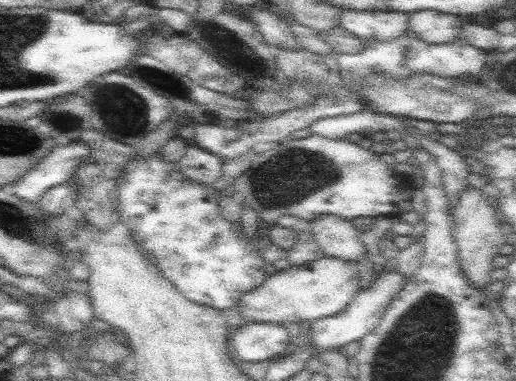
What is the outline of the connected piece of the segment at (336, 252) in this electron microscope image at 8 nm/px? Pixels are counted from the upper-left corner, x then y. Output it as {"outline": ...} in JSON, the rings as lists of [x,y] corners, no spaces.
{"outline":[[[322,214],[311,222],[311,230],[325,255],[363,262],[363,255],[371,256],[365,248],[361,231],[336,214]]]}

